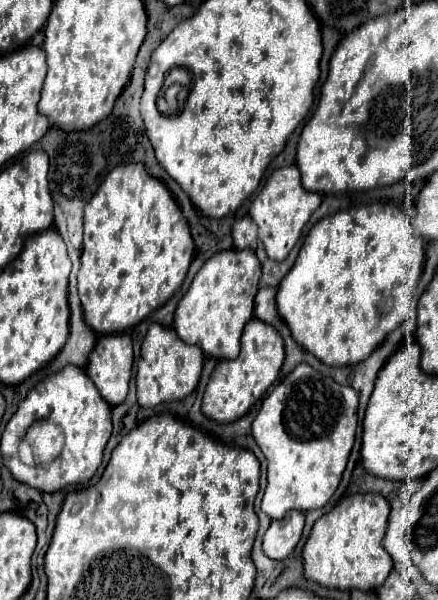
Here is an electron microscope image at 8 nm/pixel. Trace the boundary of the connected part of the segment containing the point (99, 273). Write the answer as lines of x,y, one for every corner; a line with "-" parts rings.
143,163
115,167
85,205
85,237
77,275
85,323
99,335
137,325
181,287
193,255
189,225
169,189
149,175

